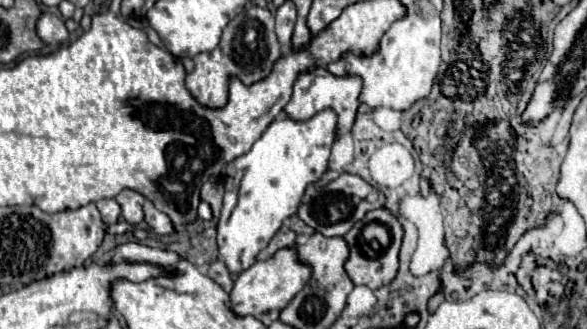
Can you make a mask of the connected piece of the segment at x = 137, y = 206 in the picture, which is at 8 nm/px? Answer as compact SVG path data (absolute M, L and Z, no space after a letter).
M123 189L115 199L121 205L121 215L129 223L137 225L137 223L143 221L143 203L145 203L145 197L141 193L137 193L133 189Z

